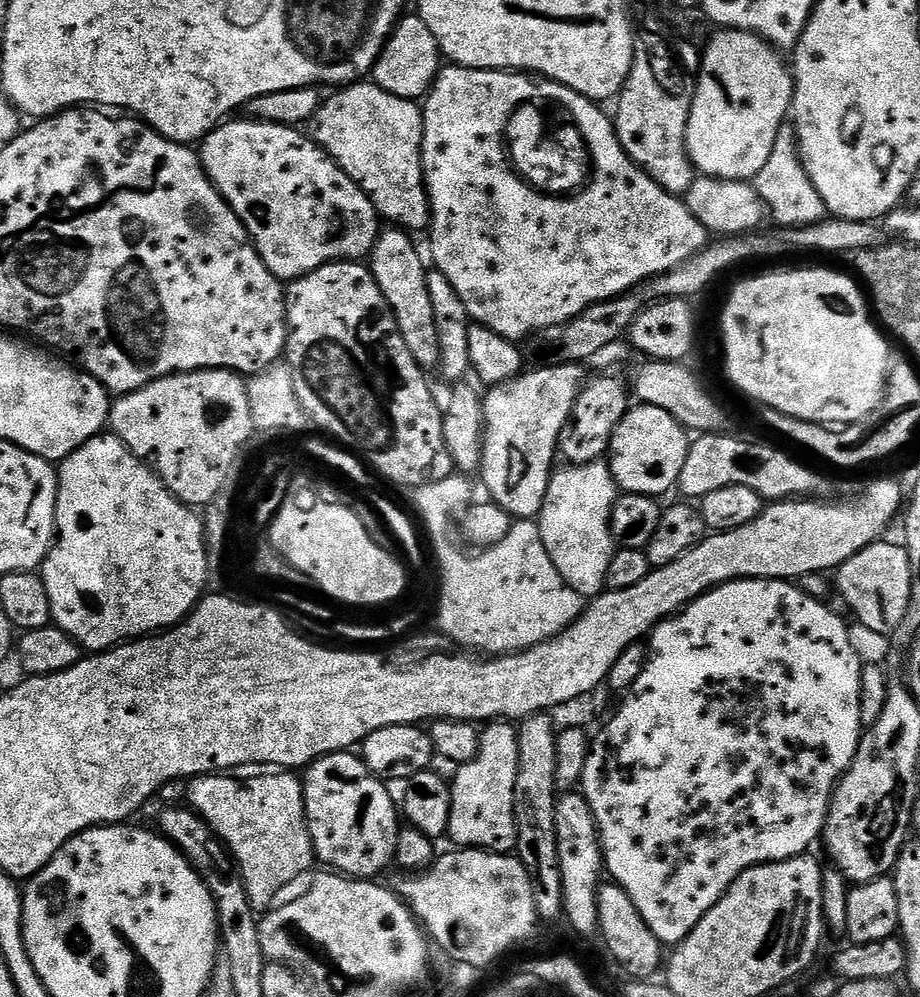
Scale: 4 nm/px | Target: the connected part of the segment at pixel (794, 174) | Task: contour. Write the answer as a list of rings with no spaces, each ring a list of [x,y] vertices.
[[[790,122],[779,128],[769,161],[752,181],[756,192],[763,199],[769,215],[780,224],[779,227],[804,227],[816,224],[827,217],[828,211],[818,190],[814,190],[804,163],[801,162],[795,125]]]

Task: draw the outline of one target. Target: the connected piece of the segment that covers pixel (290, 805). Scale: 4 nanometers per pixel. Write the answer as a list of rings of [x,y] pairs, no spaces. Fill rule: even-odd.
[[[292,770],[261,772],[264,772],[261,776],[248,776],[245,780],[240,774],[209,774],[194,776],[187,781],[187,803],[192,811],[197,812],[208,823],[208,827],[228,849],[238,875],[244,882],[244,893],[252,903],[252,911],[257,914],[267,913],[277,903],[276,895],[314,864],[308,815],[304,813],[304,786],[301,777]]]

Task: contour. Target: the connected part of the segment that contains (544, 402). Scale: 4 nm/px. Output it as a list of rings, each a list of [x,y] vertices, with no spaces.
[[[552,362],[547,366],[536,366],[533,372],[528,370],[521,371],[519,376],[514,377],[512,380],[507,380],[505,384],[493,384],[483,393],[482,399],[484,402],[484,435],[482,437],[482,451],[480,453],[480,470],[478,473],[479,479],[484,479],[484,488],[489,492],[491,503],[497,504],[502,510],[506,510],[509,516],[513,518],[536,518],[539,517],[544,499],[546,498],[546,490],[548,489],[548,482],[552,479],[554,471],[554,463],[552,459],[557,459],[558,449],[560,446],[560,435],[562,430],[568,427],[572,418],[572,407],[578,398],[580,389],[585,383],[586,375],[579,363],[576,362]]]

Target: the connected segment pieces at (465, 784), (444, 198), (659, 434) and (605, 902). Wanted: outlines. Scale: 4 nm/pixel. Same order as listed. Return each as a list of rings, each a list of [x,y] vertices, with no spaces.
[[[488,722],[479,733],[480,745],[472,760],[461,763],[455,770],[456,777],[451,777],[450,787],[450,822],[448,823],[449,841],[453,840],[456,848],[484,848],[488,852],[515,853],[516,819],[514,818],[514,782],[518,774],[518,728],[512,722]]]
[[[459,66],[441,67],[436,75],[436,81],[432,84],[432,90],[428,93],[422,104],[424,114],[424,137],[422,138],[422,166],[424,167],[424,182],[428,185],[428,201],[432,204],[432,223],[430,225],[430,237],[432,236],[432,260],[435,271],[446,274],[450,278],[450,286],[458,290],[458,298],[462,298],[462,306],[466,306],[469,317],[475,323],[494,330],[494,334],[502,334],[507,340],[513,342],[523,341],[533,332],[540,332],[544,328],[553,328],[556,324],[564,324],[572,320],[582,310],[586,310],[592,304],[603,300],[609,300],[615,296],[621,296],[635,288],[637,284],[643,284],[651,276],[661,276],[671,268],[676,268],[682,262],[689,260],[694,254],[698,254],[710,243],[710,233],[690,214],[687,203],[681,197],[671,196],[666,189],[658,186],[654,178],[647,176],[626,154],[622,142],[616,133],[616,125],[613,117],[603,112],[597,101],[586,98],[574,90],[570,90],[557,80],[541,79],[540,96],[544,100],[557,100],[566,111],[572,115],[573,125],[577,125],[582,138],[588,144],[588,153],[591,156],[590,179],[575,194],[549,195],[532,187],[525,179],[514,171],[510,163],[509,153],[506,151],[505,128],[513,112],[520,104],[535,101],[536,84],[531,75],[520,70],[497,70],[495,68],[462,68]]]
[[[641,403],[629,407],[622,422],[618,422],[612,431],[610,467],[617,489],[621,493],[633,492],[653,498],[663,497],[663,492],[671,488],[673,491],[679,485],[689,443],[690,436],[684,425],[678,423],[666,410]]]
[[[604,882],[600,885],[598,894],[598,918],[600,919],[599,935],[604,935],[604,944],[608,952],[620,963],[624,972],[629,972],[632,978],[652,978],[655,972],[662,968],[662,961],[666,952],[660,943],[660,939],[642,922],[642,914],[638,914],[638,906],[630,902],[630,894],[621,884]]]

